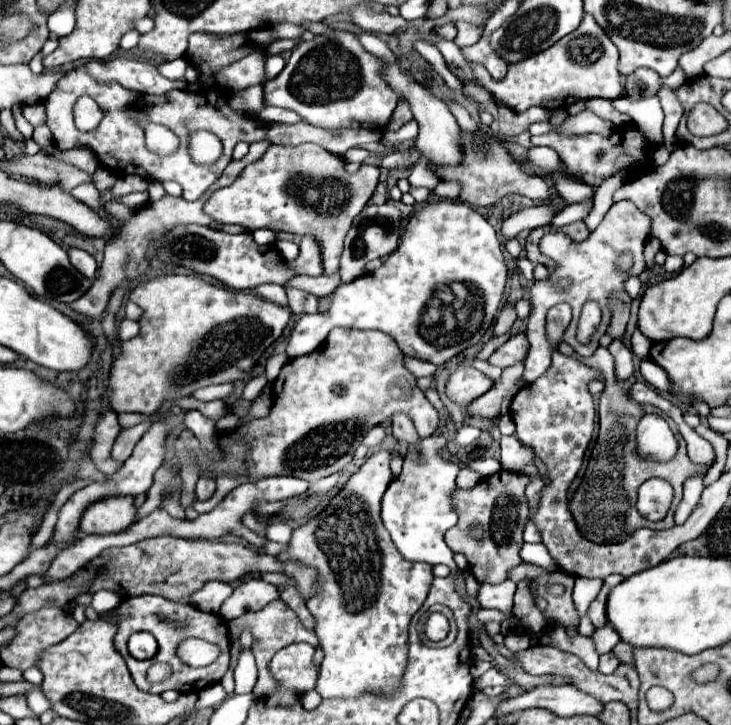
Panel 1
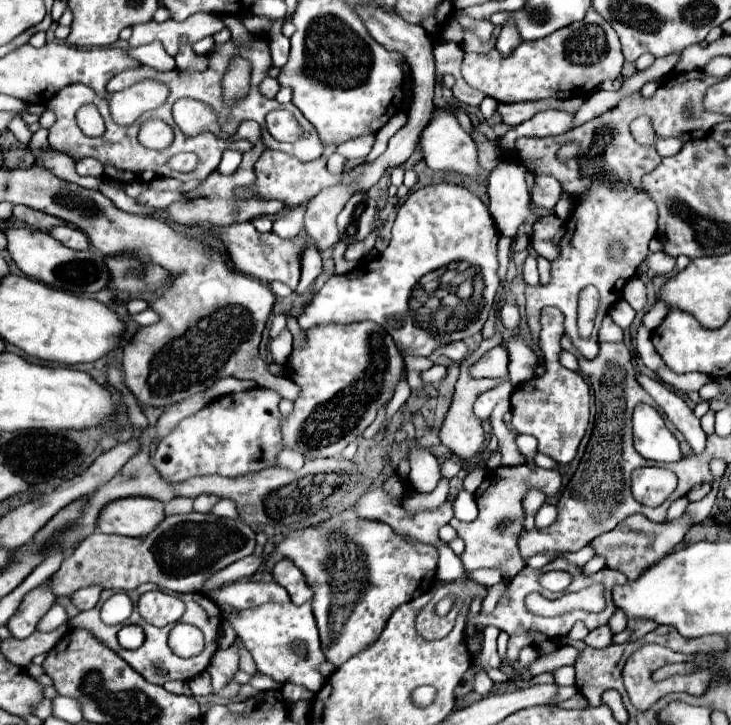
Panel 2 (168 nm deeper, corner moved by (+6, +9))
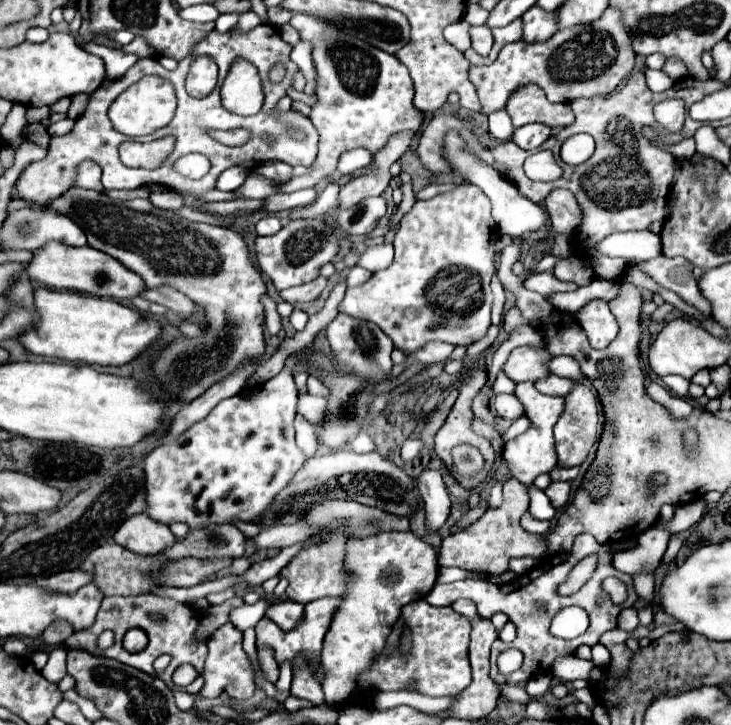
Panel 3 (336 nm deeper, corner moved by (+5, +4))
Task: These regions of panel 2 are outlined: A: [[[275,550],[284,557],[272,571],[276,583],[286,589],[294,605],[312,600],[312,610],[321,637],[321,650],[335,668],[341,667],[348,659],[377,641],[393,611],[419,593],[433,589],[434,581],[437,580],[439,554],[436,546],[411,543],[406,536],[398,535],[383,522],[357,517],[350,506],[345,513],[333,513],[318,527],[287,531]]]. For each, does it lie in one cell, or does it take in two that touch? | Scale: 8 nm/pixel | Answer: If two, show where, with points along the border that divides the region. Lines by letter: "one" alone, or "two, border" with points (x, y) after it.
A: two, border (284, 558), (288, 558), (303, 573), (312, 591), (312, 599)

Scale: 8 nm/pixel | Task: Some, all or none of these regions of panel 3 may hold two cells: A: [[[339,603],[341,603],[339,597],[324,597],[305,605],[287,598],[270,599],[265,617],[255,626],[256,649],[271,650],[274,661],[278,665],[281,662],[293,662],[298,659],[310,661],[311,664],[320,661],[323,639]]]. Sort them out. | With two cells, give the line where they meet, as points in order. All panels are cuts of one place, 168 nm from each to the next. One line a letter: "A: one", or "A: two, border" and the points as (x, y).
A: two, border (304, 605), (301, 618), (288, 630), (282, 629), (275, 622), (264, 617)

